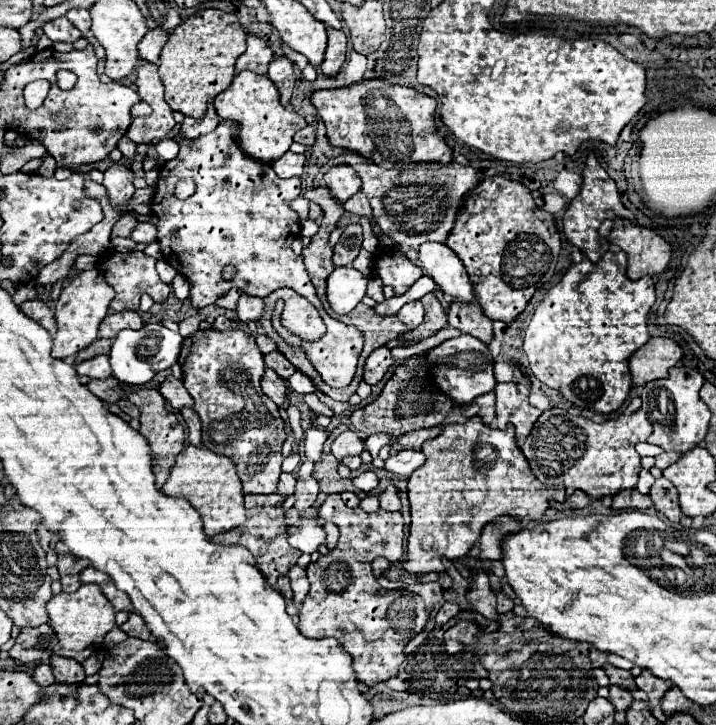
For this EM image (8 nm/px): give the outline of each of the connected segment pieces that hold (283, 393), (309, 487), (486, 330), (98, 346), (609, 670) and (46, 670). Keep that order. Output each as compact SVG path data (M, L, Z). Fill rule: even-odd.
M266 369L266 371L264 371L260 385L262 385L264 395L270 397L278 407L282 407L282 405L286 403L286 399L288 399L286 381L284 381L280 375L276 375L272 369Z
M308 475L308 477L298 477L298 483L296 483L296 509L298 511L304 511L308 507L312 507L312 503L316 501L316 495L318 495L318 481Z
M450 305L448 309L448 325L456 327L460 333L468 333L482 343L492 341L492 321L482 313L482 309L474 305Z
M96 339L90 347L86 347L84 351L80 351L76 355L76 363L82 363L82 361L92 359L96 355L108 355L110 353L110 347L112 347L112 341L110 339Z
M604 663L602 669L606 671L606 675L608 675L608 679L610 679L610 685L618 685L618 687L628 689L628 691L634 691L634 689L636 689L636 685L634 685L634 677L632 677L630 671L618 669L618 667L610 665L610 663Z
M42 663L42 665L38 665L36 669L34 669L34 681L38 683L38 685L42 685L42 687L48 687L48 685L52 685L52 683L56 683L54 681L54 675L52 675L52 667L50 665L46 665L46 663Z

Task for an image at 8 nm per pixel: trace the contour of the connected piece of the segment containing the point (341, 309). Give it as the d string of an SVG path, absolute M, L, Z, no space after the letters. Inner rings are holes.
M336 267L328 277L328 303L338 315L350 313L366 295L368 279L354 267Z

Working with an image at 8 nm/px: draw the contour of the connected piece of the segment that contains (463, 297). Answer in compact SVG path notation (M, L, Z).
M444 243L420 245L420 263L428 277L434 279L438 289L458 303L472 303L474 293L466 273L466 267L458 255Z

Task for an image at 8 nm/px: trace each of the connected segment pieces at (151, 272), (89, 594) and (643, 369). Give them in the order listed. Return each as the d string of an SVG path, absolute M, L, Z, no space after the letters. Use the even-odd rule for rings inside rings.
M132 251L132 253L110 253L106 255L102 261L100 261L100 273L106 277L106 283L114 287L116 291L116 297L110 305L112 311L138 311L138 303L140 303L140 297L146 293L150 295L156 303L162 303L168 299L170 295L170 285L162 283L156 269L156 259L154 257L148 257L144 255L142 251Z
M96 583L82 585L74 593L58 593L48 601L48 615L50 615L50 627L54 629L54 635L58 637L58 643L54 647L54 653L60 657L76 659L78 663L84 663L94 647L98 647L106 633L116 627L114 623L114 607L104 597L102 589Z
M654 337L630 357L632 385L644 385L654 379L666 379L666 371L682 357L682 349L672 339Z

